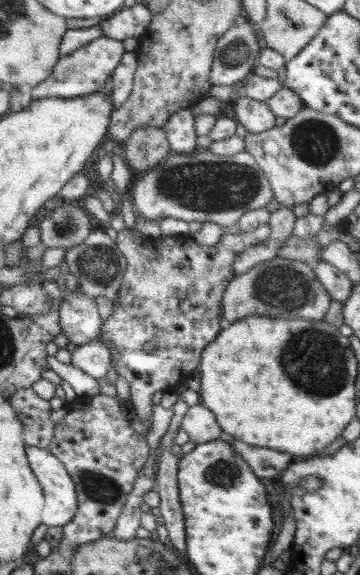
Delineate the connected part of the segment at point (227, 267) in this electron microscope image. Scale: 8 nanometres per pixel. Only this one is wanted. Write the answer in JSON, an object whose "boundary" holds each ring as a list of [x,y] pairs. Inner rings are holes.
{"boundary":[[[265,223],[263,226],[259,226],[257,229],[254,229],[252,232],[233,234],[230,231],[223,233],[218,244],[215,246],[203,247],[198,245],[197,242],[193,240],[190,235],[169,235],[164,233],[158,239],[151,239],[147,237],[142,237],[141,239],[135,239],[135,235],[131,233],[129,228],[124,228],[118,231],[117,239],[115,243],[119,248],[119,251],[125,256],[127,260],[126,273],[124,274],[124,281],[122,282],[122,287],[118,289],[117,296],[119,296],[119,303],[113,305],[113,313],[108,317],[107,320],[103,320],[103,325],[101,325],[101,333],[99,333],[99,340],[104,341],[109,347],[109,352],[111,352],[111,368],[113,367],[117,371],[118,375],[125,377],[129,383],[130,387],[130,402],[135,407],[135,415],[142,419],[142,421],[147,422],[147,424],[152,425],[151,416],[152,416],[152,406],[153,405],[153,394],[157,391],[162,392],[175,392],[179,389],[180,386],[186,384],[186,382],[192,378],[194,370],[197,370],[201,363],[201,355],[203,349],[207,347],[207,343],[211,343],[215,339],[216,335],[219,333],[220,329],[224,326],[223,315],[221,315],[221,298],[227,289],[228,283],[232,281],[232,264],[237,258],[239,253],[247,246],[263,244],[271,235],[271,226],[269,223]]]}

